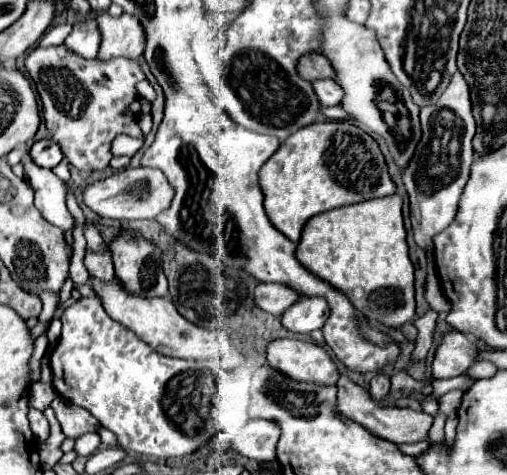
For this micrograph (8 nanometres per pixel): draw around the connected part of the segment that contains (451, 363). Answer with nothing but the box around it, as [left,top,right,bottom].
[432,331,476,379]

